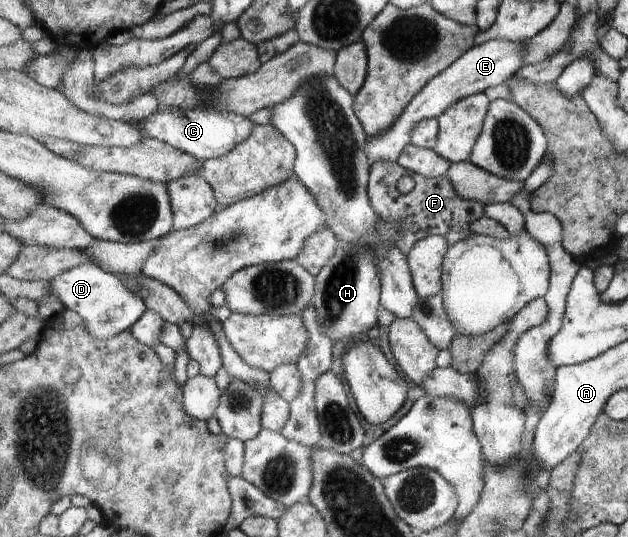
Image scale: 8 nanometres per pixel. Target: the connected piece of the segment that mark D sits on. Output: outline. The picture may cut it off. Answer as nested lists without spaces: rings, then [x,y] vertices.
[[[93,263],[81,264],[77,268],[71,268],[67,272],[55,276],[51,280],[51,292],[49,296],[57,296],[63,302],[65,308],[75,311],[89,326],[89,332],[97,340],[107,340],[117,334],[132,329],[145,312],[147,305],[140,296],[135,296],[125,283],[110,272]]]

